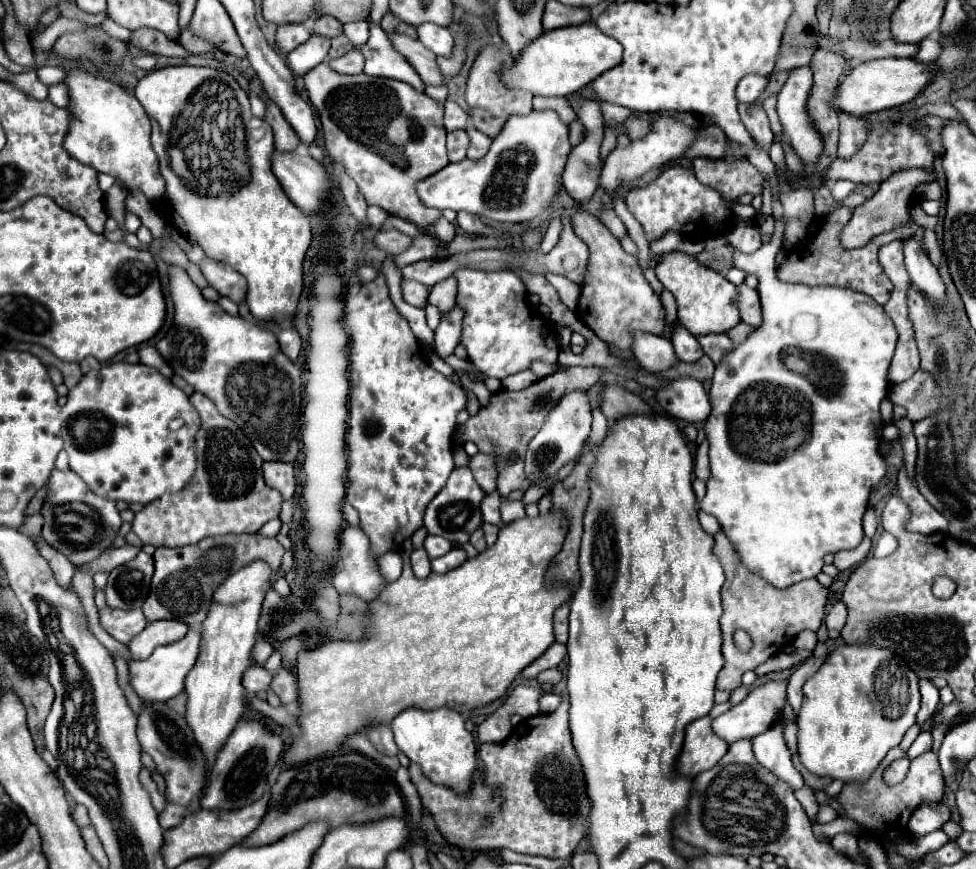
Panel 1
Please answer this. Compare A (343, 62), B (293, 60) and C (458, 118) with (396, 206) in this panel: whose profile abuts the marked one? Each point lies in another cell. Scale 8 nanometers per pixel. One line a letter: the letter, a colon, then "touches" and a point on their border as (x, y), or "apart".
A: touches (341, 72)
B: touches (315, 66)
C: touches (442, 119)

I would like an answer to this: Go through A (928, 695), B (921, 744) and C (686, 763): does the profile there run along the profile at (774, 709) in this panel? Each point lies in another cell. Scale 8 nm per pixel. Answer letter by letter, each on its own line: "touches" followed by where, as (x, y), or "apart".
A: apart
B: apart
C: touches (717, 735)

